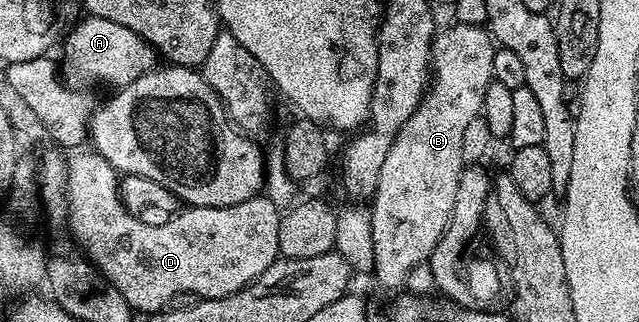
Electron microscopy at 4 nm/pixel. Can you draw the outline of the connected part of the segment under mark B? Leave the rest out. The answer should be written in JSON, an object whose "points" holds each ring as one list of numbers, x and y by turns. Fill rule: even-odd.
{"points":[[451,23,448,29,440,28,431,42,431,73,429,88,423,94,423,101,409,115,409,119,399,128,391,140,385,163,377,179,377,187,369,201,372,223,373,276,383,289,399,291,406,286,407,276,413,267,424,264,442,239,447,224,451,222,451,212,457,199,457,187,465,168,461,155,461,142,467,124,477,119,483,112,485,87,493,80,493,55,497,45,490,32,483,25,462,25]]}

